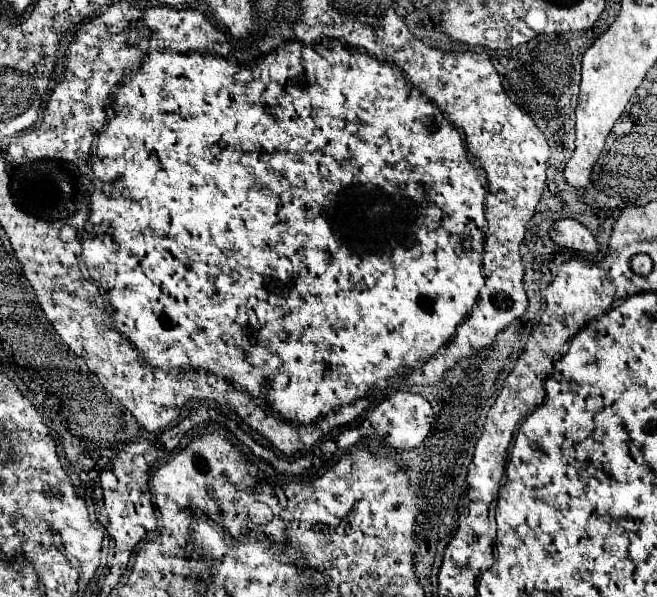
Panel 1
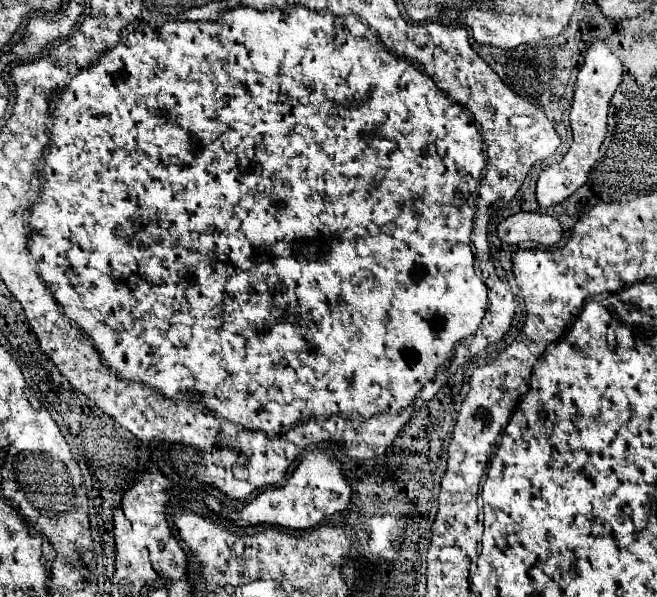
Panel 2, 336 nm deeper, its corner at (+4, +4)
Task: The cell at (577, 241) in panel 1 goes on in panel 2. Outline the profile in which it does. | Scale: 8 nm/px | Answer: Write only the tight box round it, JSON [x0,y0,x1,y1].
[498,213,564,247]

